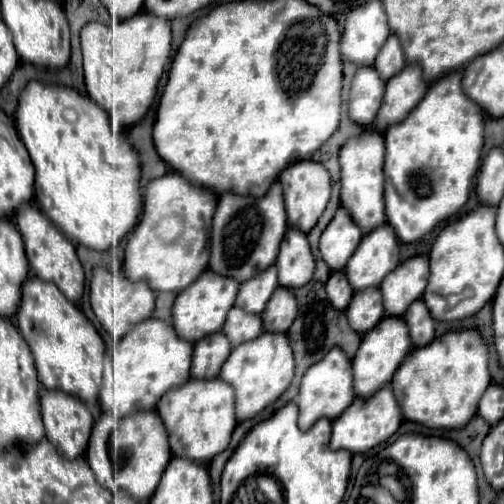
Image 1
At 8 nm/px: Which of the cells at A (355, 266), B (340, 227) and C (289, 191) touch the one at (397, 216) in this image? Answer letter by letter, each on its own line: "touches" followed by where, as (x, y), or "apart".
A: touches (394, 231)
B: apart
C: apart

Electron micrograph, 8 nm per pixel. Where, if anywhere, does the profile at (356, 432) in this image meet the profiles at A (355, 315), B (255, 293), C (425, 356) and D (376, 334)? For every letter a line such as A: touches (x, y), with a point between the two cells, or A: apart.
A: apart
B: apart
C: touches (397, 401)
D: touches (374, 394)

